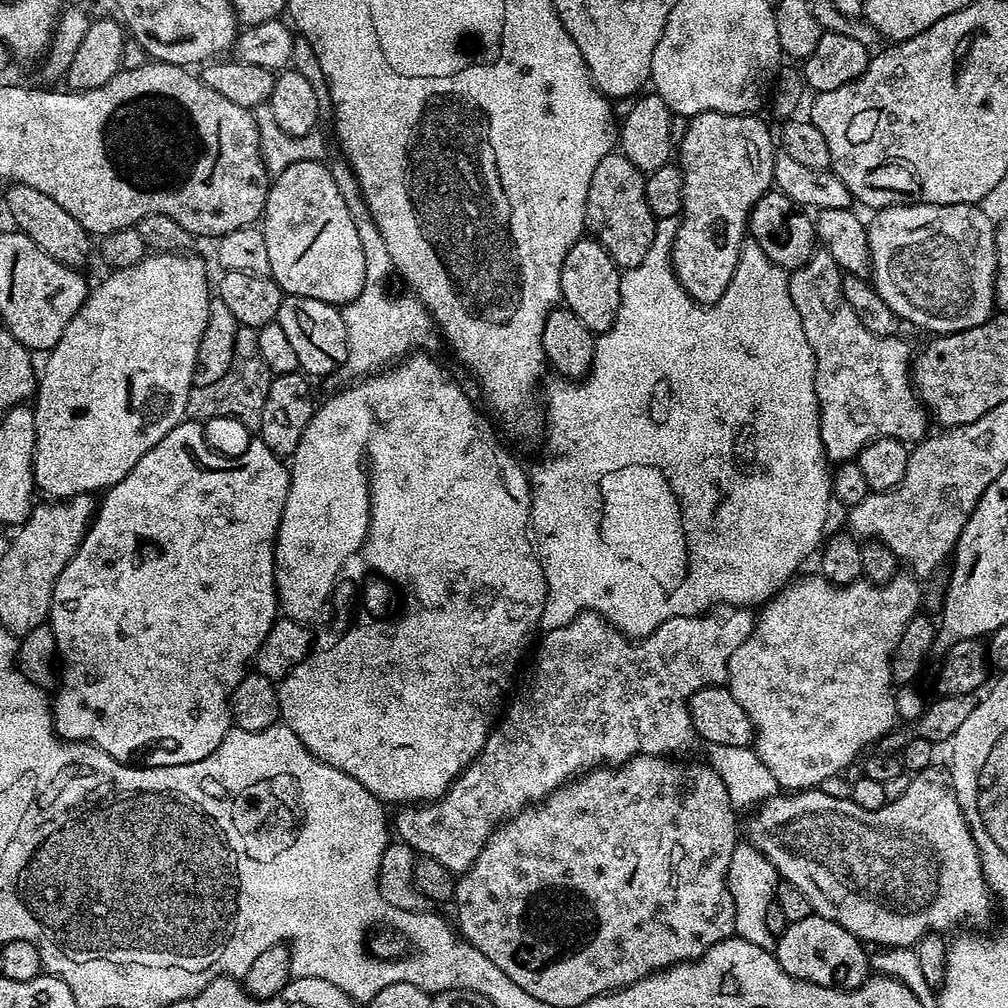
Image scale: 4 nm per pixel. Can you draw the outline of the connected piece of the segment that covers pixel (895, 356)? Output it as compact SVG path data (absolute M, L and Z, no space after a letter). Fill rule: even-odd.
M813 255L803 268L791 273L788 289L816 359L820 437L825 457L829 461L848 462L865 444L871 444L881 436L892 436L905 442L925 439L929 417L910 379L913 356L907 342L899 340L896 334L879 336L866 330L866 326L858 322L858 314L854 314L844 301L836 272L838 265L832 256Z

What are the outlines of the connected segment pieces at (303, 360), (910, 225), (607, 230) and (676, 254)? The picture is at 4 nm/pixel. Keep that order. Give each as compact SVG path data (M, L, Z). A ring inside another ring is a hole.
M285 295L278 306L275 324L282 326L287 340L298 354L300 368L309 377L328 376L339 369L348 357L348 339L343 311L335 304L327 304L318 298Z
M897 202L888 207L879 209L871 221L867 221L868 229L868 258L870 261L870 280L876 293L894 310L894 314L901 321L909 320L920 328L925 328L931 334L947 334L949 332L961 332L967 328L973 328L984 324L994 312L996 298L996 228L994 220L983 212L983 207L974 204L922 204L919 202Z
M613 150L602 162L598 162L590 178L590 190L586 198L586 228L610 254L616 267L627 270L638 266L650 250L650 242L656 237L657 217L652 215L646 202L644 182L646 176L619 151Z
M699 112L697 116L689 119L685 137L682 138L678 145L678 167L681 174L684 175L684 206L682 215L679 217L676 226L676 237L672 243L672 271L676 273L678 282L686 290L686 294L689 298L695 300L697 304L703 304L705 306L717 304L722 298L722 294L728 288L728 283L734 278L736 267L740 261L740 252L743 250L746 243L746 237L750 232L748 219L752 216L754 206L769 192L774 184L774 166L776 165L778 144L774 139L774 132L771 132L758 117L759 115L756 114L731 116L728 112Z

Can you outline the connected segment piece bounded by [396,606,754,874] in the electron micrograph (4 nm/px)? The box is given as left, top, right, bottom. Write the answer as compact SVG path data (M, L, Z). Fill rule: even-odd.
M720 606L715 610L709 610L699 616L675 616L660 623L649 636L642 636L639 639L629 638L624 633L619 632L607 623L602 616L595 614L581 614L566 626L561 628L549 628L543 633L540 640L540 649L536 652L536 661L532 664L532 673L528 676L528 681L524 684L524 689L520 692L520 697L507 705L506 711L499 717L498 723L488 734L488 741L484 744L484 751L476 757L475 761L468 765L466 771L453 783L452 787L444 793L442 799L435 806L405 807L396 816L396 828L400 831L399 839L403 843L409 844L413 852L424 858L431 858L442 862L448 871L453 874L463 874L468 867L478 858L480 847L487 842L490 833L493 831L494 823L492 819L496 816L496 808L519 809L527 800L540 802L549 794L556 791L566 781L575 777L577 773L585 767L587 760L600 760L596 762L607 762L609 765L617 765L619 762L631 760L633 756L641 754L646 756L659 756L661 754L676 754L694 740L692 731L692 719L688 717L687 699L699 688L711 688L720 686L728 678L728 660L732 657L734 650L738 648L745 636L752 631L754 623L753 613L748 613L749 609L744 606ZM444 827L452 828L449 832L444 832Z

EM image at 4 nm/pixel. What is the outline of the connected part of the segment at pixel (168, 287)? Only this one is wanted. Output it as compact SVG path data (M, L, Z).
M164 250L159 254L145 255L143 260L139 260L136 264L129 268L118 268L109 271L108 277L101 282L100 285L93 287L88 293L88 297L84 299L84 305L78 310L78 314L74 314L74 318L70 322L70 326L66 326L66 330L62 334L62 338L56 345L47 353L44 368L42 364L42 371L38 376L38 387L34 393L34 411L36 413L36 463L34 465L34 484L37 489L40 488L45 492L45 497L55 498L57 501L64 502L74 496L83 496L85 494L96 494L101 490L107 490L112 485L122 482L126 478L126 474L130 474L130 470L134 470L134 466L142 458L142 454L146 454L154 446L158 446L158 442L162 442L162 438L166 434L170 434L170 430L174 430L174 426L178 426L180 421L185 419L184 411L186 410L186 402L188 395L192 392L194 387L194 377L196 375L196 355L198 354L198 342L204 333L204 327L208 321L208 306L210 303L210 295L208 296L208 280L204 277L204 264L196 256L175 256L175 251Z

